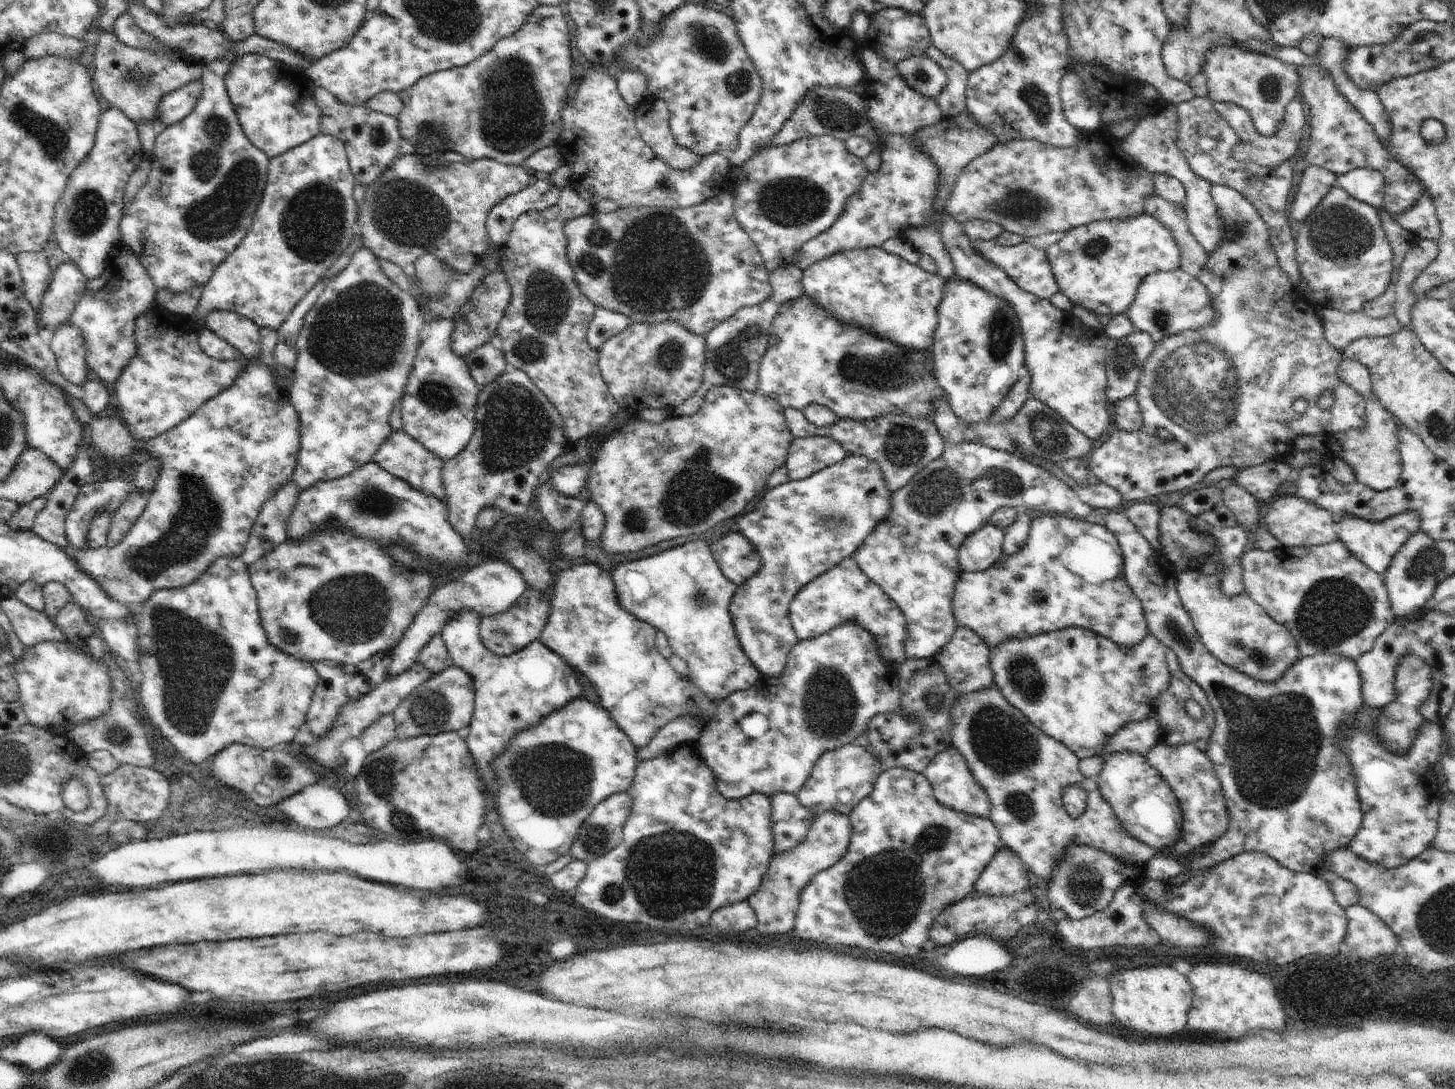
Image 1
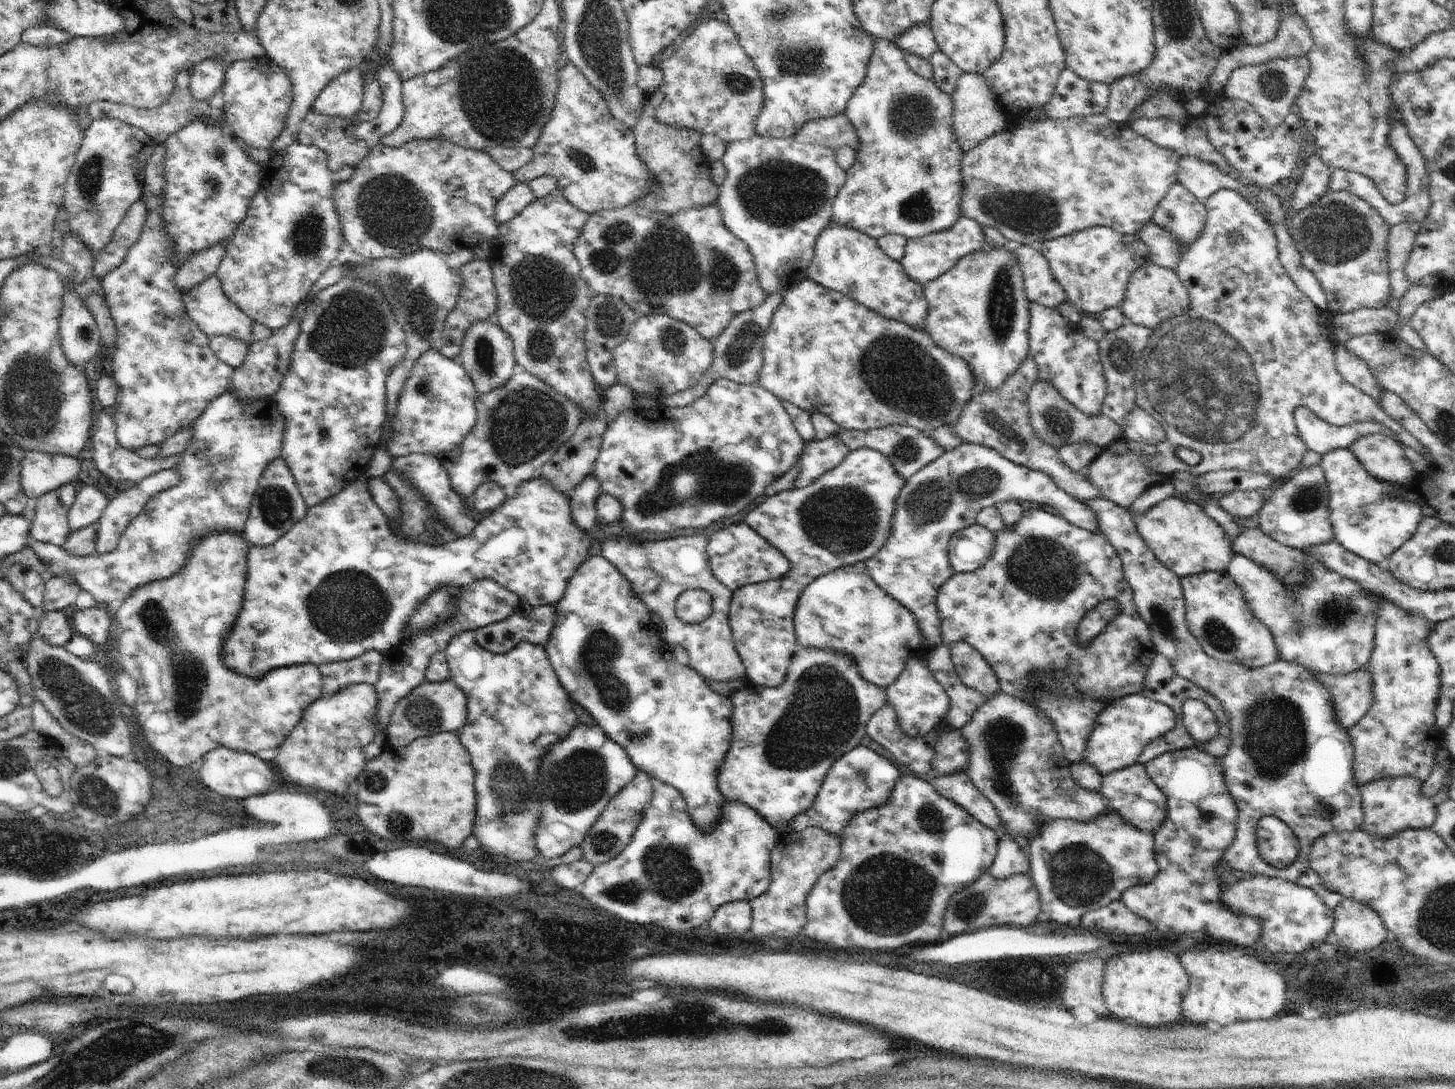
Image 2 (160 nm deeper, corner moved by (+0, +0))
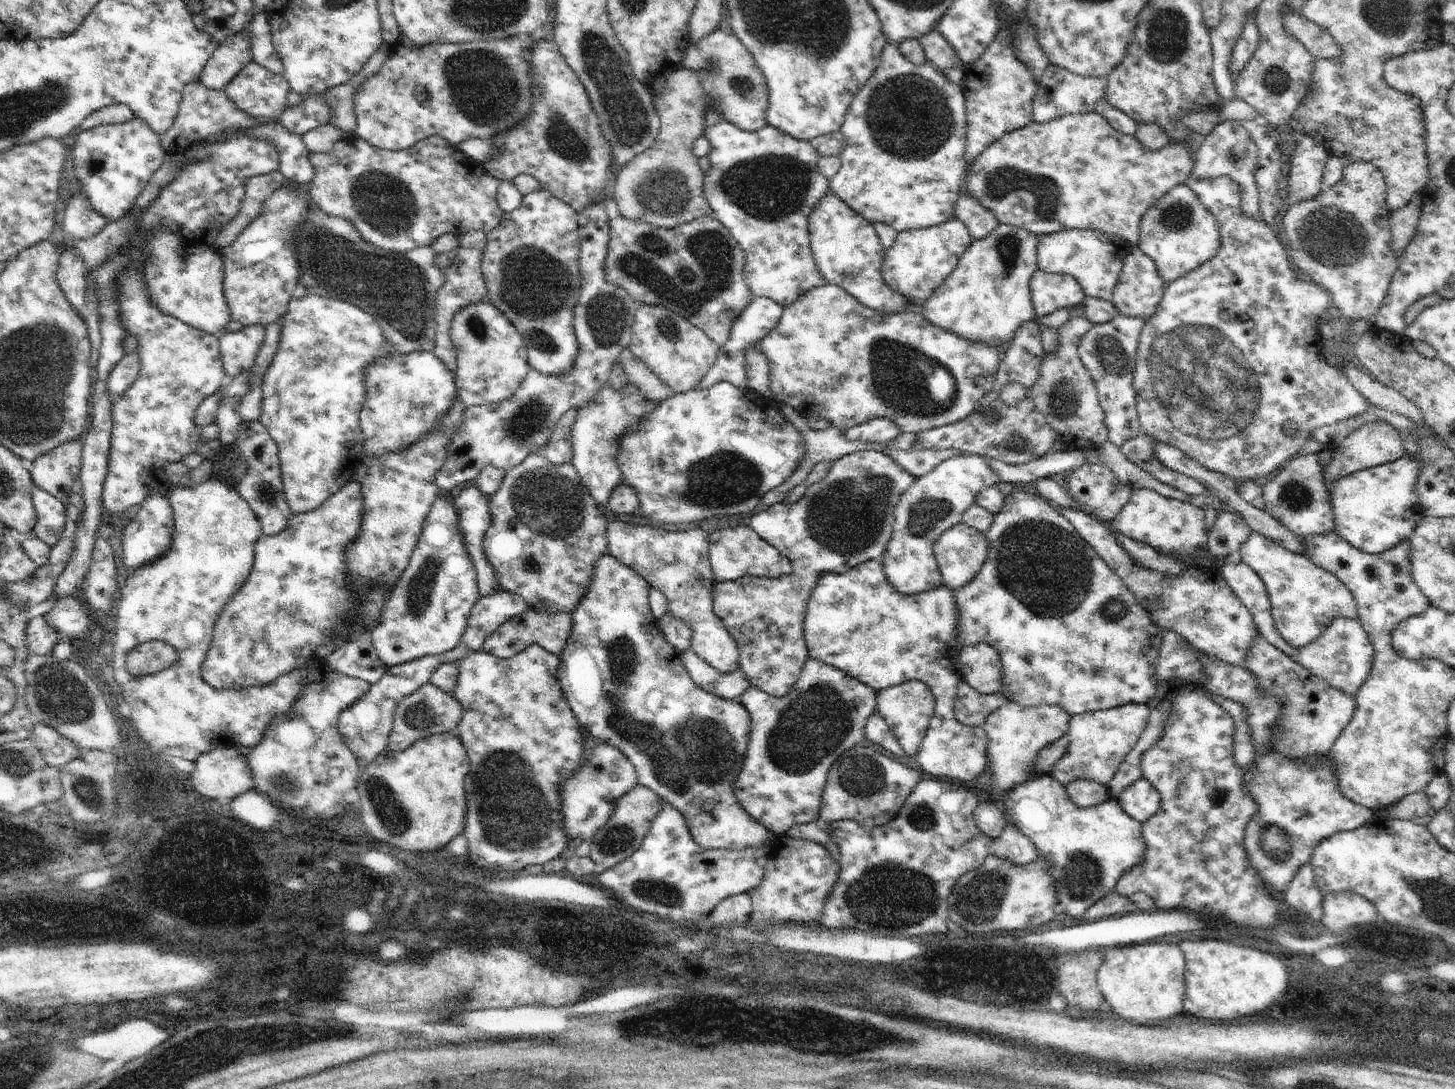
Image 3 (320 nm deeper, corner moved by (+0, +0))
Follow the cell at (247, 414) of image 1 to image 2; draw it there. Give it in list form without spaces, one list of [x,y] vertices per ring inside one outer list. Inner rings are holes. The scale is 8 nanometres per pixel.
[[[231,391],[212,400],[209,406],[198,416],[194,424],[194,436],[184,452],[180,452],[180,462],[174,466],[178,470],[180,480],[173,488],[156,494],[144,506],[137,518],[124,530],[114,552],[102,555],[70,556],[64,548],[52,544],[40,543],[30,539],[29,546],[44,564],[46,572],[41,574],[46,582],[54,576],[65,576],[78,583],[89,592],[96,602],[107,605],[119,605],[140,586],[158,580],[166,580],[182,570],[188,562],[188,554],[194,542],[202,542],[202,538],[210,538],[210,534],[218,532],[238,532],[243,534],[246,522],[250,518],[250,508],[258,482],[272,462],[282,454],[284,446],[284,416],[278,412],[274,398],[270,400],[254,400],[248,404],[238,402]]]

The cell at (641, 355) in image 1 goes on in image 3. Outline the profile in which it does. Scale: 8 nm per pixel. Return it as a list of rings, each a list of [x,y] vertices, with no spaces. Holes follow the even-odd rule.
[[[641,304],[632,330],[628,349],[675,393],[696,389],[716,360],[719,346],[689,320],[662,305]]]

